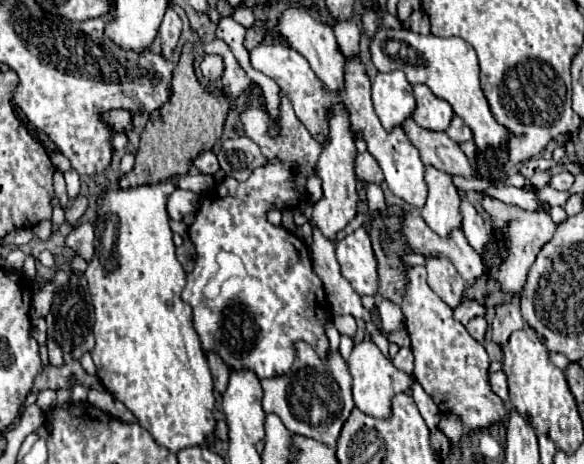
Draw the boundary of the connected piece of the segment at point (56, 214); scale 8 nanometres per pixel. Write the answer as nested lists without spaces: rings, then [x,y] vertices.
[[[55,196],[51,198],[51,208],[53,208],[53,218],[51,220],[53,220],[53,232],[55,232],[61,226],[61,222],[65,222],[65,216],[63,216],[65,210],[63,210],[63,206],[59,204],[59,200]]]

